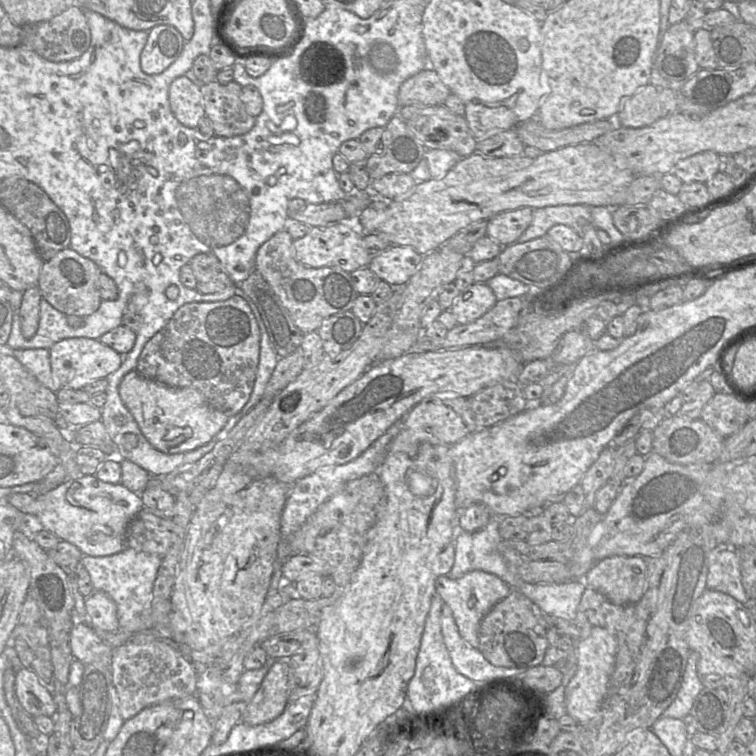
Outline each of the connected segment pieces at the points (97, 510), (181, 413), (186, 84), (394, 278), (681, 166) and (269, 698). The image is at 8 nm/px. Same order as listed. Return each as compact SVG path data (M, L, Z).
M95 474L66 480L43 495L42 500L44 509L36 516L37 526L75 545L83 555L89 556L108 556L127 548L127 526L144 508L140 493L130 491L121 483L103 482Z
M136 370L123 377L119 394L145 438L155 449L167 454L188 452L207 444L229 419L212 407L198 389L170 387L144 377Z
M180 76L171 83L168 97L175 118L186 127L197 128L205 116L200 88L189 78Z
M391 245L373 256L368 267L380 280L394 288L403 288L420 267L424 256L410 246Z
M703 151L678 161L672 172L682 183L705 183L719 171L719 155Z
M276 660L252 700L243 706L241 721L257 726L276 719L288 704L288 690L288 661Z

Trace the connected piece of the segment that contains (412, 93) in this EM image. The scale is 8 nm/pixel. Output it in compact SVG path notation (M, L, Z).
M430 65L419 73L406 79L398 91L399 108L406 105L434 106L444 104L450 94Z

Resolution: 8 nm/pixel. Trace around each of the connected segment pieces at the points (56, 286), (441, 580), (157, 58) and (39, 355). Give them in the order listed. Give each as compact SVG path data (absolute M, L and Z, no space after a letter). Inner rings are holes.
M68 247L43 263L38 288L42 298L66 316L87 317L99 308L102 301L98 290L98 277L101 272L94 261Z
M482 570L470 571L458 579L450 579L447 575L441 575L436 579L435 588L442 602L450 607L460 635L474 648L479 647L479 627L482 619L512 590L498 576Z
M158 25L148 31L148 39L140 55L142 71L157 75L165 71L181 54L185 40L171 25Z
M49 349L13 350L12 356L28 369L40 384L52 392L57 393L62 388L59 380L52 374Z

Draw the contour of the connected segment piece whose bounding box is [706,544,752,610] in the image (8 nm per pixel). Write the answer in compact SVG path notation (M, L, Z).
M720 544L711 551L706 588L727 594L742 603L744 607L752 609L752 600L742 586L737 549Z

